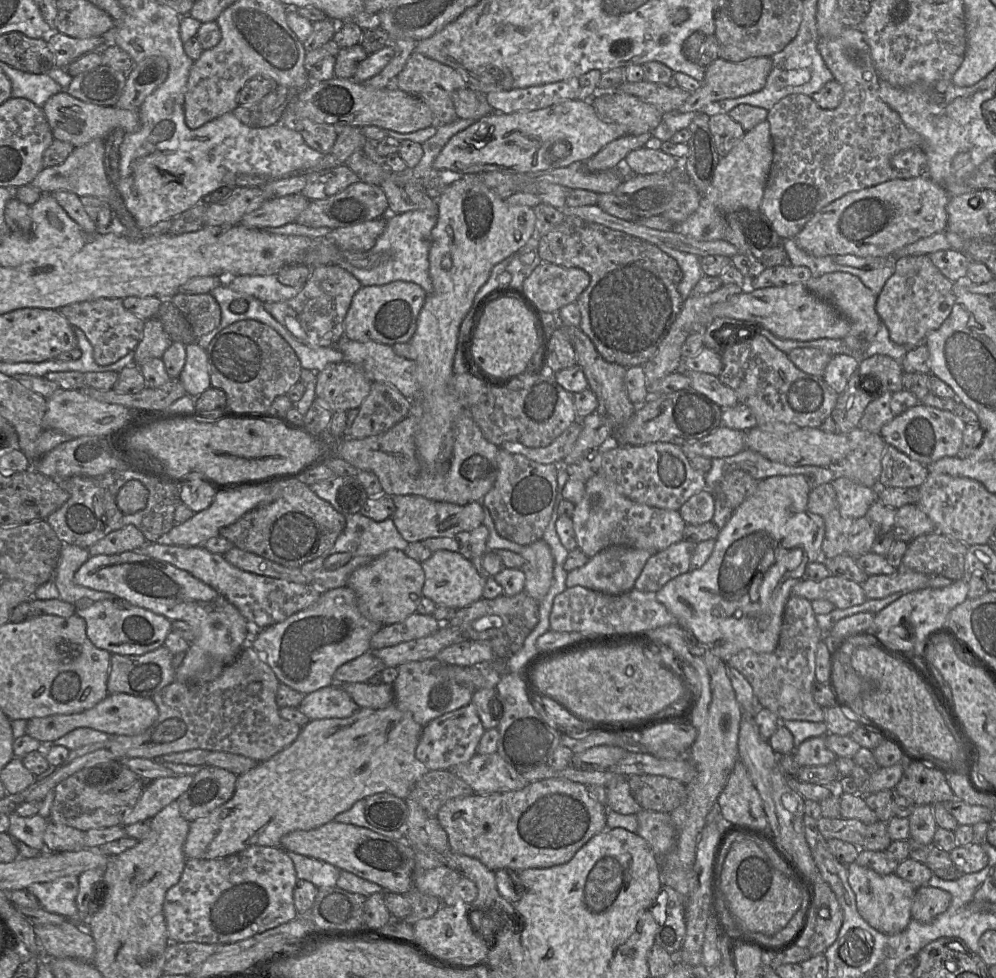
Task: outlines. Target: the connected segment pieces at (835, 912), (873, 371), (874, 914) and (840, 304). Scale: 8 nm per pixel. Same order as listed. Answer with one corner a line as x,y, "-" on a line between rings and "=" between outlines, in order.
818,876
814,882
815,933
807,946
811,957
824,952
837,940
843,911
830,885
=
877,354
863,359
859,363
857,372
863,376
864,390
865,387
873,387
866,381
878,380
880,382
879,396
884,392
894,393
904,389
902,382
904,371
901,362
889,356
=
856,862
849,864
847,870
848,881
855,893
857,910
861,917
883,934
894,935
902,932
912,919
911,907
919,887
895,873
880,875
=
833,272
818,278
811,277
807,289
829,302
850,323
850,330
843,338
846,345
857,354
864,354
875,338
881,319
876,312
877,296
858,277
846,272

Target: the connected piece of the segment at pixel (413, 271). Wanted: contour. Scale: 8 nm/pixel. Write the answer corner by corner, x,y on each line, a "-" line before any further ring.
414,210
395,214
387,219
384,232
378,237
369,253
380,256
381,262
370,269
357,268
347,262
339,266
354,275
362,286
385,285
393,281
413,282
427,294
433,290
429,275
429,250
432,244
432,229
438,217
429,212

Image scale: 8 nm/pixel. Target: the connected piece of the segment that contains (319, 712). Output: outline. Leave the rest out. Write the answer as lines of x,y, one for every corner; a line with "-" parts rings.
332,684
304,695
297,707
310,720
347,718
359,710
341,684

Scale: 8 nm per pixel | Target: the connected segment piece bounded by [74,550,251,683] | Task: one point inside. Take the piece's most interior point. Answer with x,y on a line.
221,632

